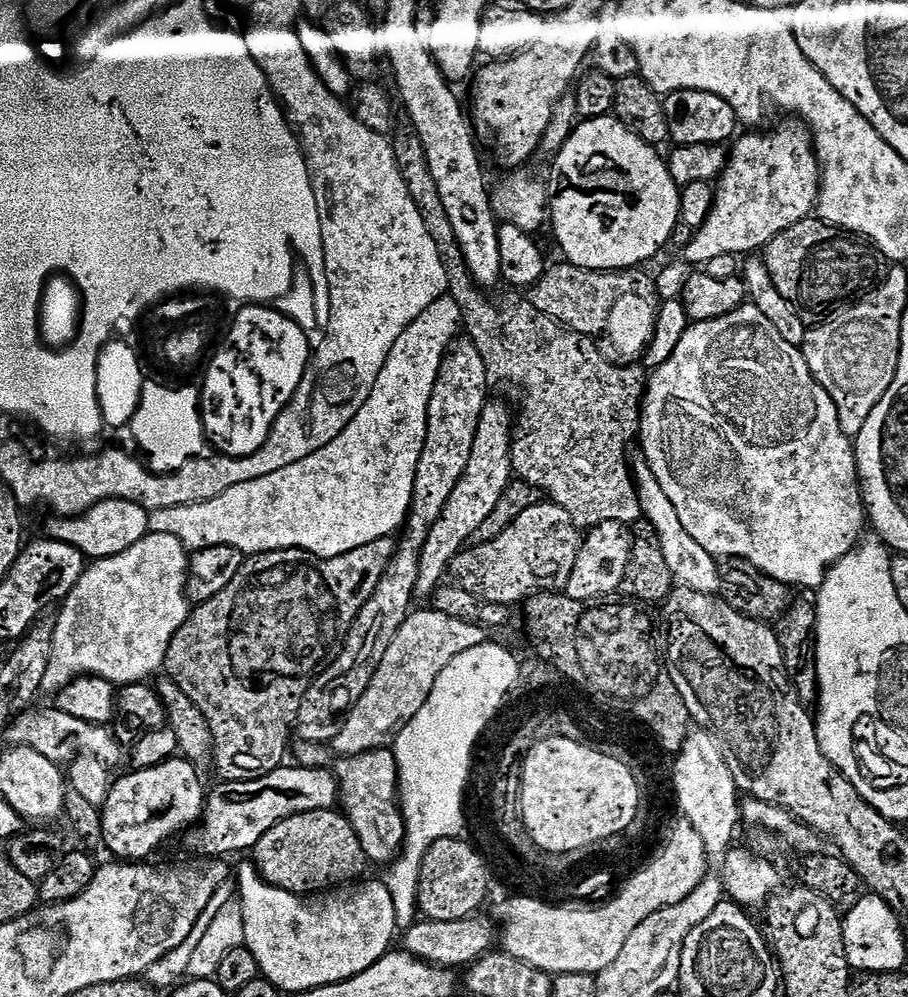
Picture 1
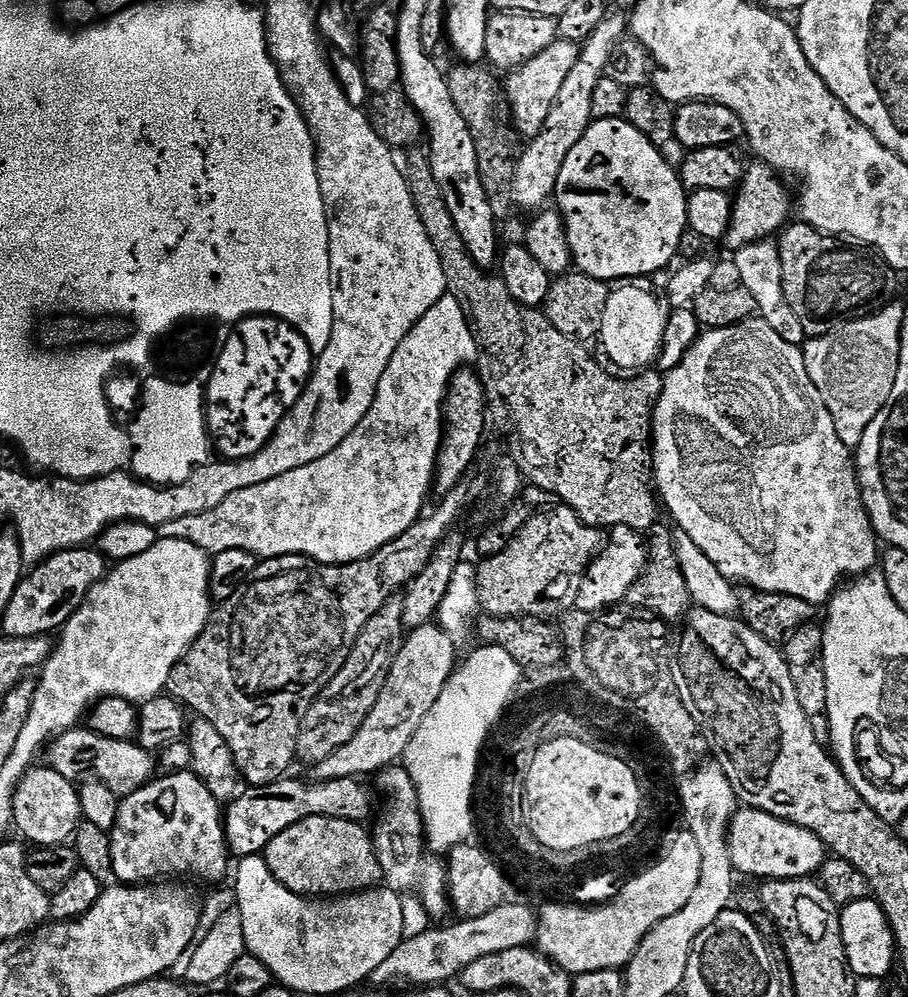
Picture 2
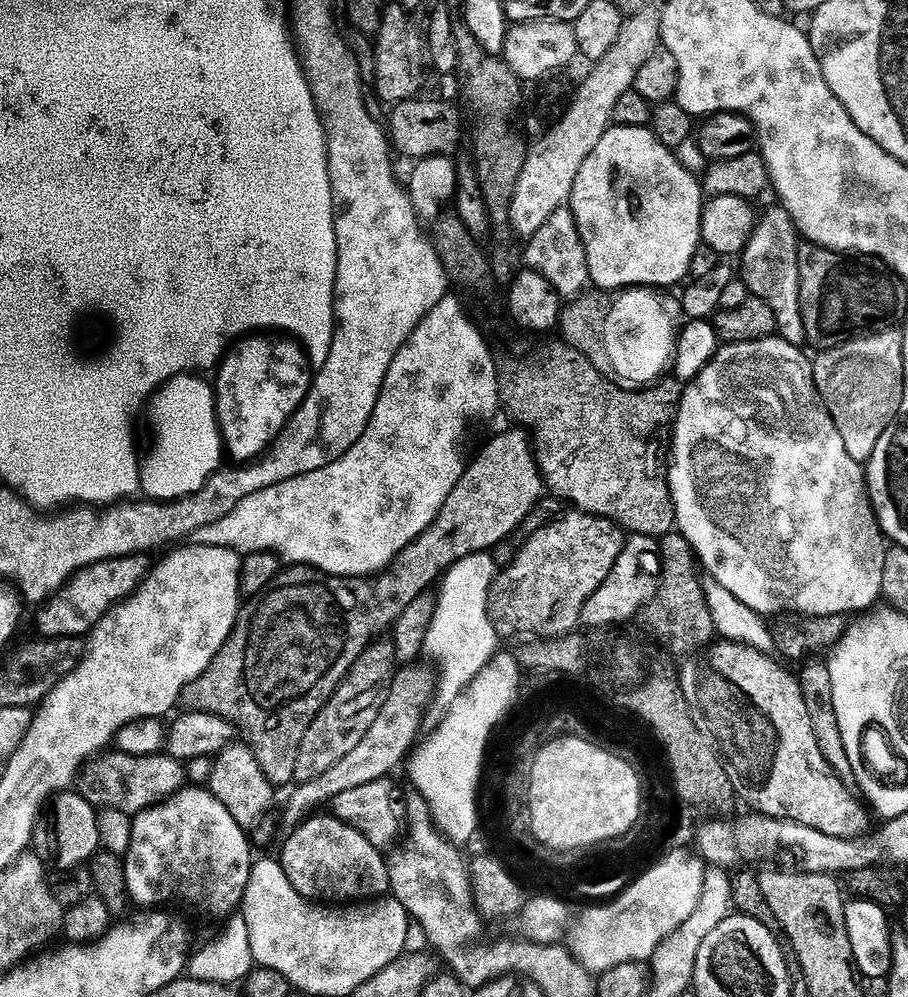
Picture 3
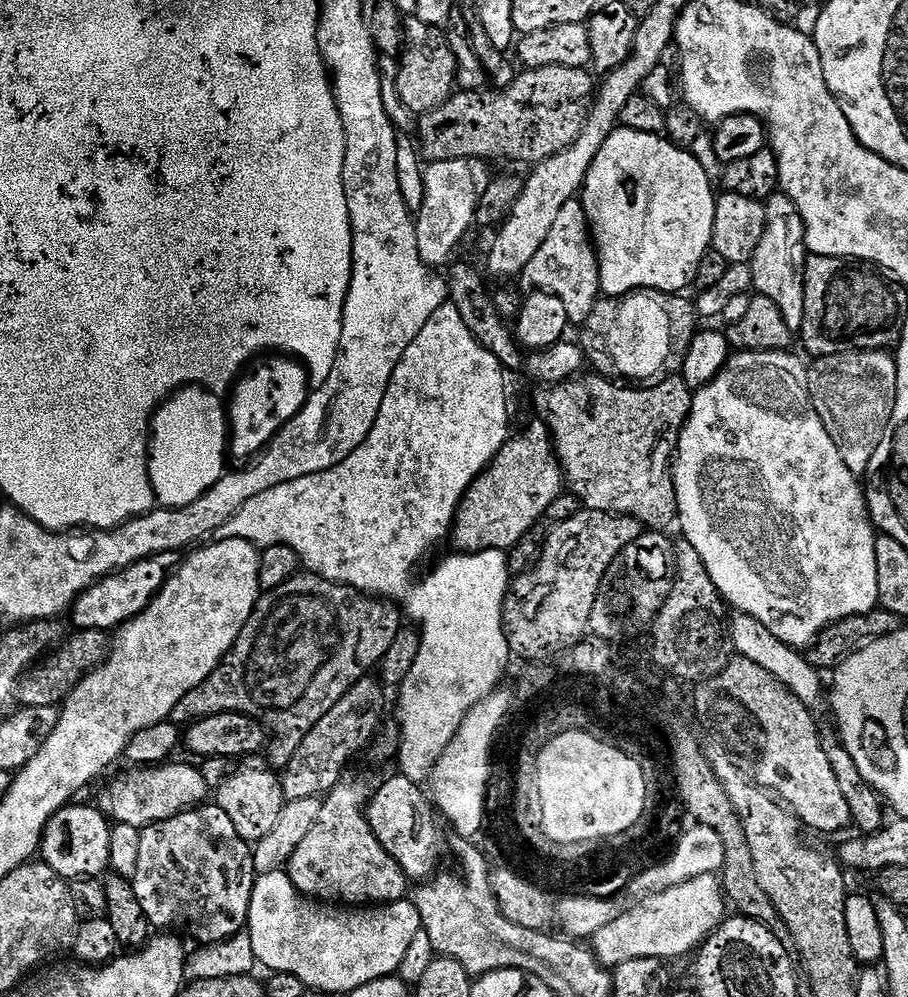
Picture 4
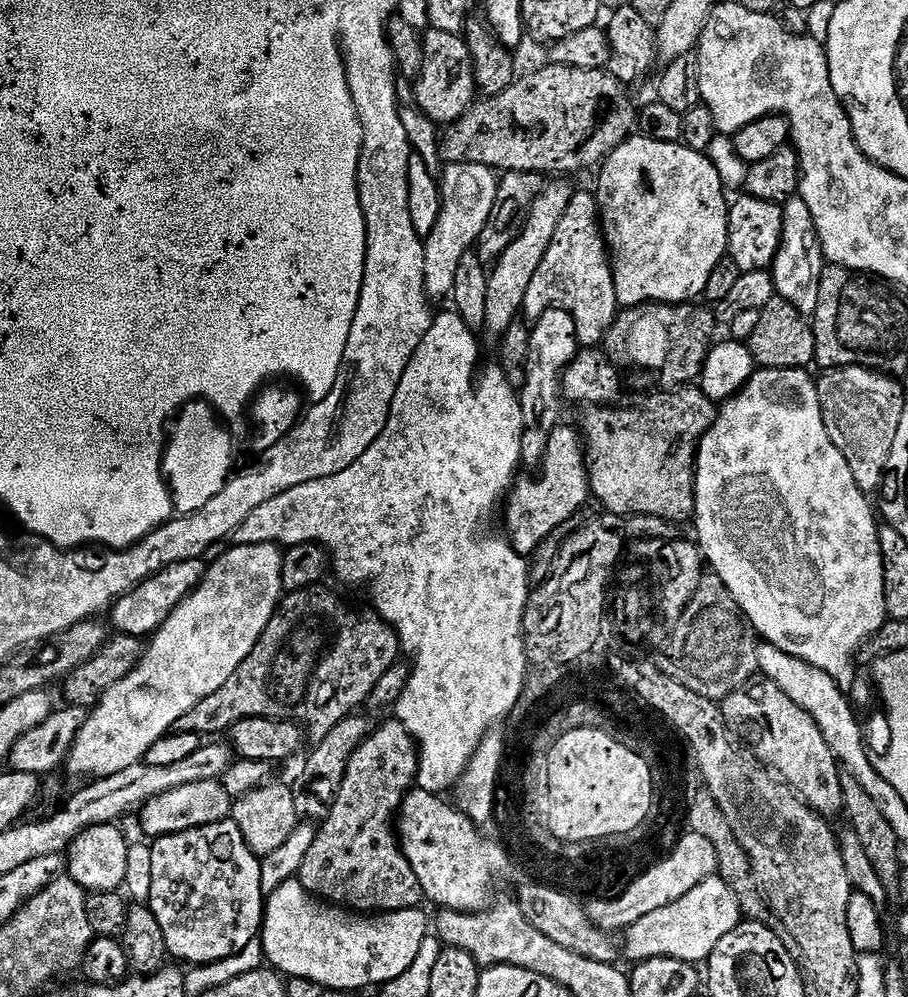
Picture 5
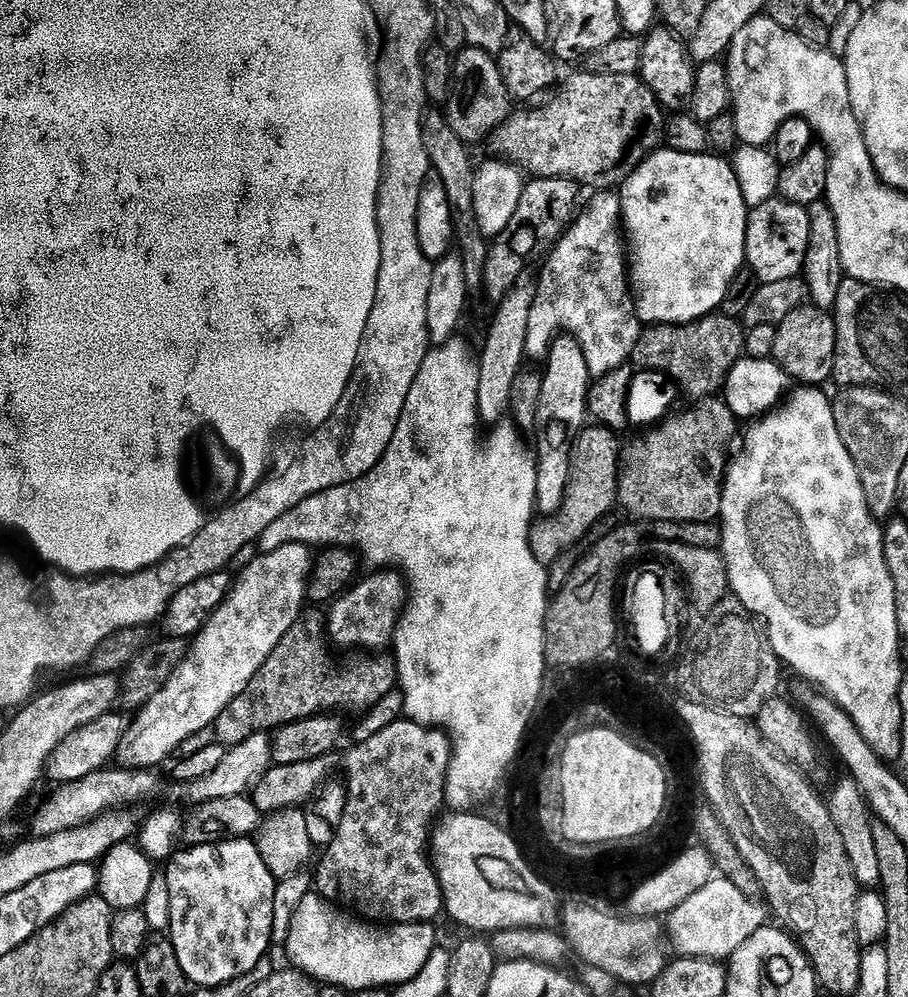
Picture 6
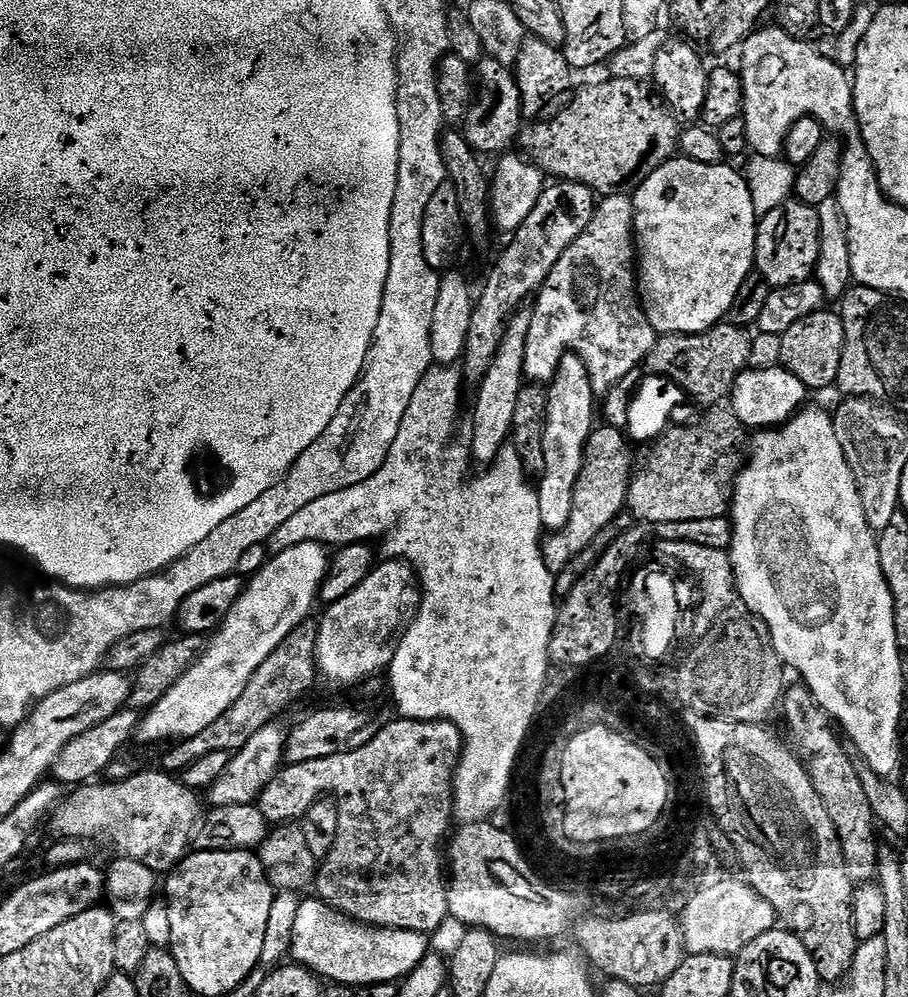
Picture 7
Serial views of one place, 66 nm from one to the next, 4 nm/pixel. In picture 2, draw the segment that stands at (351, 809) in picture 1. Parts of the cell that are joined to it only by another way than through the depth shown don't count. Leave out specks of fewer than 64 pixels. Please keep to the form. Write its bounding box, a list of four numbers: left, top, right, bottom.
[370,763,450,922]

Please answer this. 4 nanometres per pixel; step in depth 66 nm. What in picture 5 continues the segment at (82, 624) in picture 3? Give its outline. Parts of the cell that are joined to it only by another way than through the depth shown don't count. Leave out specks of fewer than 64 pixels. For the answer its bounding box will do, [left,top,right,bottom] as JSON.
[110,559,205,638]

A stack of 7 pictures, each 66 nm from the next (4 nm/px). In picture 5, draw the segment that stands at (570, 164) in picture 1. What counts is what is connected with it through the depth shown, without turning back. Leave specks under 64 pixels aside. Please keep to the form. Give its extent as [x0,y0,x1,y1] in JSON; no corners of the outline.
[594,134,730,309]

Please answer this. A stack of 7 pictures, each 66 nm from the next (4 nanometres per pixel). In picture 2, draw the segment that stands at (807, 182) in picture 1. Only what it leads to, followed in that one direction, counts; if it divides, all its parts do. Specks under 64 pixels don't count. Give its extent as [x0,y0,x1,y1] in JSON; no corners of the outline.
[726,162,794,250]

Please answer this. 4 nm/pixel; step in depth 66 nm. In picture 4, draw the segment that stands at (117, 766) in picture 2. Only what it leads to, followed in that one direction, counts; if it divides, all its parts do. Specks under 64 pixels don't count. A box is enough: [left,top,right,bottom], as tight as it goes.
[98,762,212,830]

